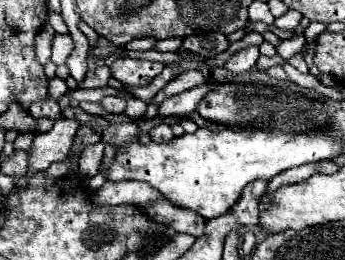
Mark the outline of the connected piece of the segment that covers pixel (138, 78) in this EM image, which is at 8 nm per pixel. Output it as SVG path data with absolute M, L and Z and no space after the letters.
M122 57L112 63L110 71L112 71L112 77L116 77L122 85L136 87L136 85L148 85L152 81L152 77L158 75L160 63Z

